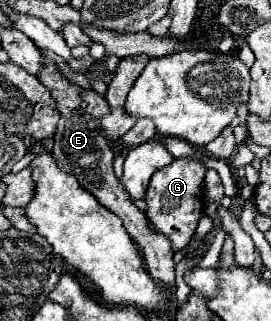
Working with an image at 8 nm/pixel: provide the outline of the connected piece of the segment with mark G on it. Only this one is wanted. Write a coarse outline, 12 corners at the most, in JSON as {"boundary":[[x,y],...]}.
{"boundary":[[173,159],[151,177],[149,221],[189,245],[203,217],[207,167]]}

